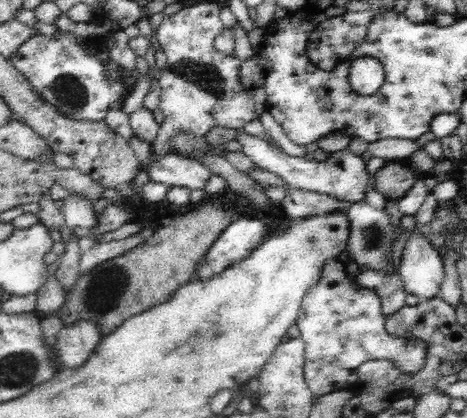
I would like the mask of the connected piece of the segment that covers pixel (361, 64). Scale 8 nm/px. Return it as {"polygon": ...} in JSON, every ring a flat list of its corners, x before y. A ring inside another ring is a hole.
{"polygon":[[356,58,350,64,349,81,352,90,360,96,372,96,382,86,385,72,377,58]]}

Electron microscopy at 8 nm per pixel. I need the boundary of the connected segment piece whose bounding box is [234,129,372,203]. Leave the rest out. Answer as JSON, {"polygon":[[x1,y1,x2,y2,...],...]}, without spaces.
{"polygon":[[243,129,235,137,242,146,242,153,248,156,260,169,274,172,280,176,287,184,288,189,298,189,308,192,316,192,332,196,336,200,346,202,356,202,365,200,368,182,372,174,368,171,366,163,362,158,354,156,349,149,340,150,329,155,325,162,306,160,306,158,296,158,288,156,279,147,273,146,262,138,248,135]]}

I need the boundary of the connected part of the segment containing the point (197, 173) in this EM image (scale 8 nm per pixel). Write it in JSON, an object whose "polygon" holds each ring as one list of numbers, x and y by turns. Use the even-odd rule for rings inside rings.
{"polygon":[[136,136,129,141,129,147,133,149,141,167,148,172,151,182,166,184,170,188,206,189,212,172,199,161,172,153,158,157,152,153,152,144]]}

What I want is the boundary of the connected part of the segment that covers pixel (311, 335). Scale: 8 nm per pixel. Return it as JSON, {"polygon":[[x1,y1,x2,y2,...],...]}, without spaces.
{"polygon":[[337,260,326,261,320,280,308,288,302,298,296,324,305,342,304,380,313,396,351,388,357,381,360,365,372,360,388,359,404,374,414,374,426,364,428,350,426,340,398,338,385,327,380,297,370,288,358,286,350,280,344,267]]}

